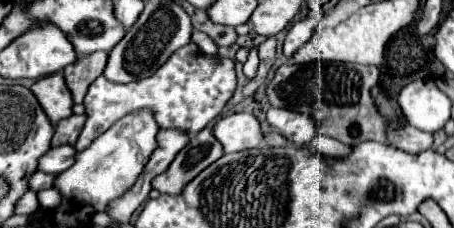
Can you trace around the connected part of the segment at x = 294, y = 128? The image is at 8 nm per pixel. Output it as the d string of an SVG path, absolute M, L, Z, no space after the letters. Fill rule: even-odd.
M269 108L267 112L267 122L277 128L289 142L303 146L313 140L317 134L317 124L311 116L299 114L287 108Z

